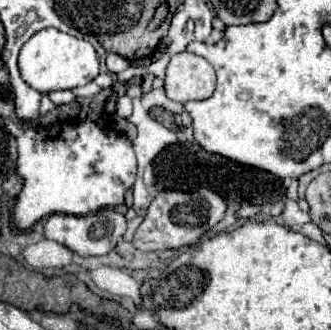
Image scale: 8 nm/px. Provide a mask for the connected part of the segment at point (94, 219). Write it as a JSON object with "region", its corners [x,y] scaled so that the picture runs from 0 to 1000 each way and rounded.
{"region":[[[299,636],[287,648],[269,648],[269,655],[208,655],[208,648],[160,648],[142,661],[136,673],[136,721],[142,727],[166,727],[190,745],[202,745],[215,764],[239,770],[239,776],[317,776],[329,770],[360,721],[378,709],[378,691],[384,691],[384,673],[378,673],[378,655],[347,642],[347,636]]]}

